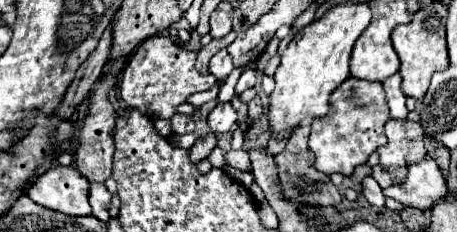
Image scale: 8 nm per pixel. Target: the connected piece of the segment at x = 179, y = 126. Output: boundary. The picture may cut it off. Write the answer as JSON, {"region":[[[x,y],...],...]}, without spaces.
{"region":[[[177,113],[177,117],[173,117],[171,121],[171,129],[175,135],[185,135],[185,133],[191,133],[195,129],[195,123],[193,123],[193,117],[187,117],[187,115],[181,115]]]}

